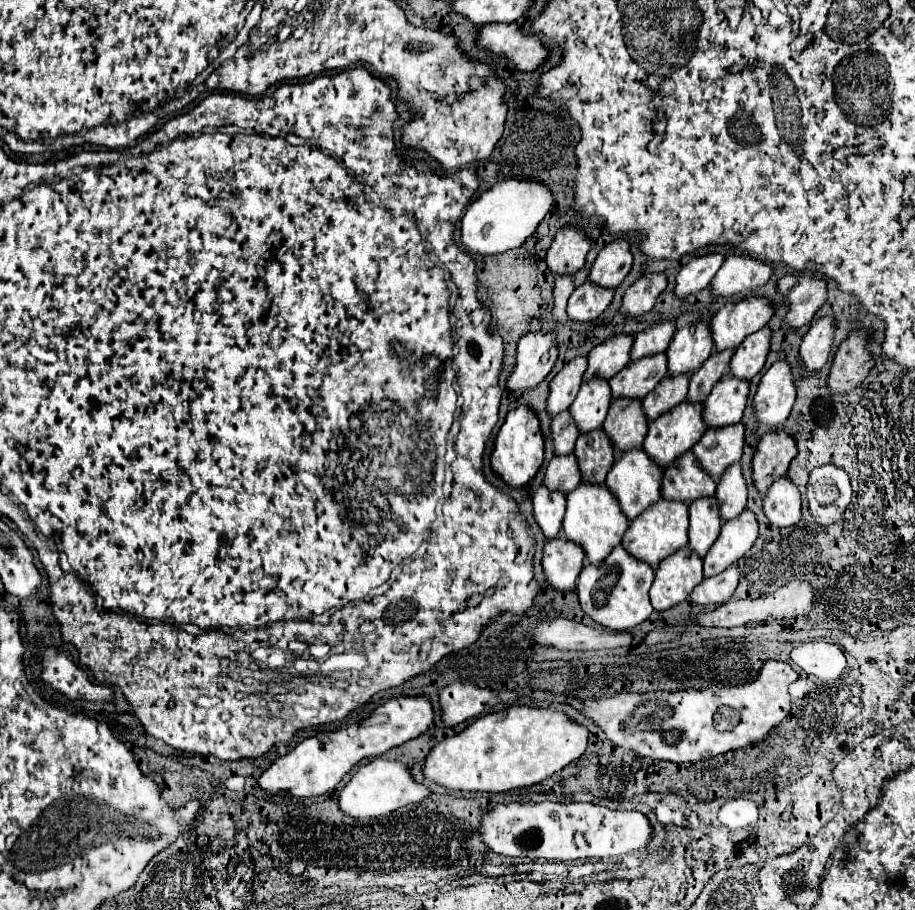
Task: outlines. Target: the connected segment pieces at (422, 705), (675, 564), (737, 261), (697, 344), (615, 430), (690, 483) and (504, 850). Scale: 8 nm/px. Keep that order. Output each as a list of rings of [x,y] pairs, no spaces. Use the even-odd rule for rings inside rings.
[[[417,696],[417,698],[393,698],[377,710],[371,712],[369,718],[365,718],[357,726],[347,726],[335,732],[327,732],[321,736],[313,736],[303,740],[295,746],[293,752],[277,758],[257,780],[259,788],[267,794],[277,792],[289,792],[295,798],[311,798],[311,796],[323,796],[335,790],[335,786],[341,782],[341,778],[363,758],[369,756],[381,756],[387,750],[401,746],[417,736],[421,736],[433,722],[433,708],[429,698]]]
[[[683,548],[665,558],[649,590],[649,598],[655,610],[663,612],[689,598],[695,586],[703,582],[703,560],[693,550]]]
[[[729,256],[711,282],[715,296],[735,296],[741,292],[753,292],[771,278],[771,266],[753,260],[749,256]]]
[[[691,324],[675,332],[667,348],[667,376],[693,374],[713,354],[707,324]]]
[[[611,402],[603,430],[621,452],[641,448],[647,434],[647,418],[641,412],[641,402]]]
[[[693,452],[681,456],[669,470],[663,472],[661,498],[691,504],[697,498],[711,498],[715,482],[699,468]]]
[[[541,802],[541,804],[499,804],[493,812],[487,812],[481,822],[481,840],[485,846],[495,850],[497,854],[505,856],[525,856],[525,858],[545,858],[545,860],[577,860],[577,858],[623,858],[633,852],[643,852],[653,838],[653,824],[641,812],[629,810],[609,810],[597,804],[555,804],[555,802]]]

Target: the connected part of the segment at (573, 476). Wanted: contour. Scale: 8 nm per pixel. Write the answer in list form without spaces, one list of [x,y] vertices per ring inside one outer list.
[[[573,454],[567,456],[553,456],[547,472],[545,472],[545,486],[553,492],[569,494],[581,482],[581,472],[577,468],[577,460]]]

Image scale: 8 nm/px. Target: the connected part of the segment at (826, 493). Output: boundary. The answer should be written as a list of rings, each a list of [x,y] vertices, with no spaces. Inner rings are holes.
[[[833,464],[815,468],[807,482],[807,502],[817,524],[829,526],[839,522],[845,508],[851,504],[849,476]]]

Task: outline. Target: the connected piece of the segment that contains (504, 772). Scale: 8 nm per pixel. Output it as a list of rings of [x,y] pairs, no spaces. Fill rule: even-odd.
[[[513,706],[507,710],[491,712],[487,716],[477,718],[471,726],[463,732],[445,738],[441,744],[433,746],[431,752],[425,756],[421,766],[423,776],[447,790],[461,790],[461,792],[507,792],[523,786],[533,786],[543,782],[545,778],[553,776],[569,762],[577,760],[587,746],[587,728],[571,722],[565,714],[555,710],[543,708],[525,708]]]

